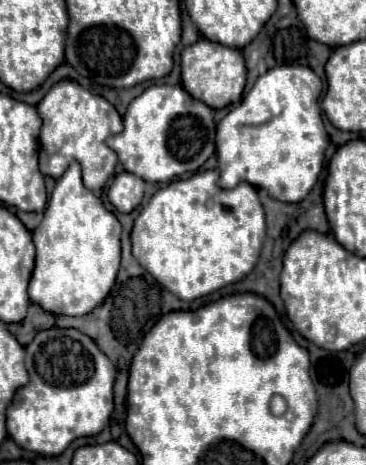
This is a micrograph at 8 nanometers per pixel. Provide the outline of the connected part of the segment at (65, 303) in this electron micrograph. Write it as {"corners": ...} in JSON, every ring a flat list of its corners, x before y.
{"corners":[[72,162,56,180,40,226,32,232,36,246,36,268,28,296,46,312,56,316,84,316,110,294,120,266,120,222,104,208,80,178,80,164]]}

